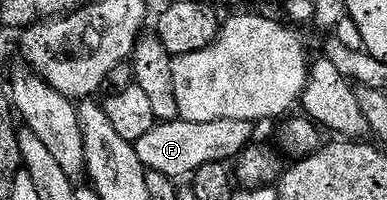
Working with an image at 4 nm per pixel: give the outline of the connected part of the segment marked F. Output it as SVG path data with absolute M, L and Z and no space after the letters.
M164 120L156 122L153 130L134 141L137 158L141 158L148 172L165 174L172 178L190 177L206 163L224 163L236 159L240 152L252 143L250 120L214 120L213 122L189 122L188 120Z

